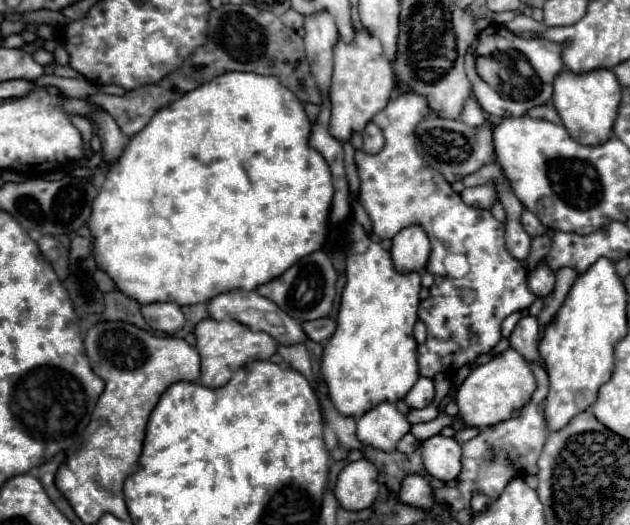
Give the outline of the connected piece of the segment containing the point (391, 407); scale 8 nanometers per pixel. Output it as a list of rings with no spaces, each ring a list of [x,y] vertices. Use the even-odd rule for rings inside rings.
[[[380,403],[366,411],[356,421],[358,425],[358,439],[364,445],[378,447],[382,451],[394,451],[396,443],[410,431],[410,423],[406,417],[396,409],[394,403]]]

